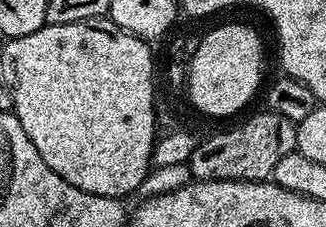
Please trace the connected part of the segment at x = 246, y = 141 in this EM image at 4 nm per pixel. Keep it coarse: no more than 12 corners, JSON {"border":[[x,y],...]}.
{"border":[[261,110],[199,139],[194,180],[270,180],[283,121]]}

